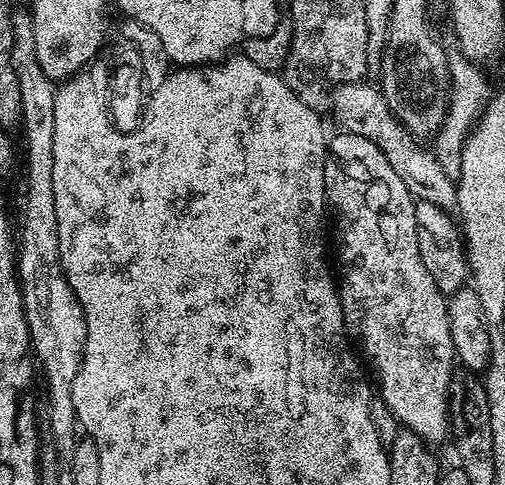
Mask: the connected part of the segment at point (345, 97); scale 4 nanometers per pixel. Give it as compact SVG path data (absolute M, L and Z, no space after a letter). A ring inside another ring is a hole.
M351 81L349 84L337 85L333 90L330 98L330 114L332 113L339 130L343 132L362 135L363 138L370 139L377 147L386 155L387 162L393 168L394 173L402 179L406 185L406 189L410 191L413 198L423 204L436 205L442 207L448 212L455 212L457 207L457 191L453 178L446 175L442 165L438 163L438 159L433 150L424 149L423 145L403 124L401 124L393 111L389 109L384 96L380 93L377 86L368 85L366 81Z

